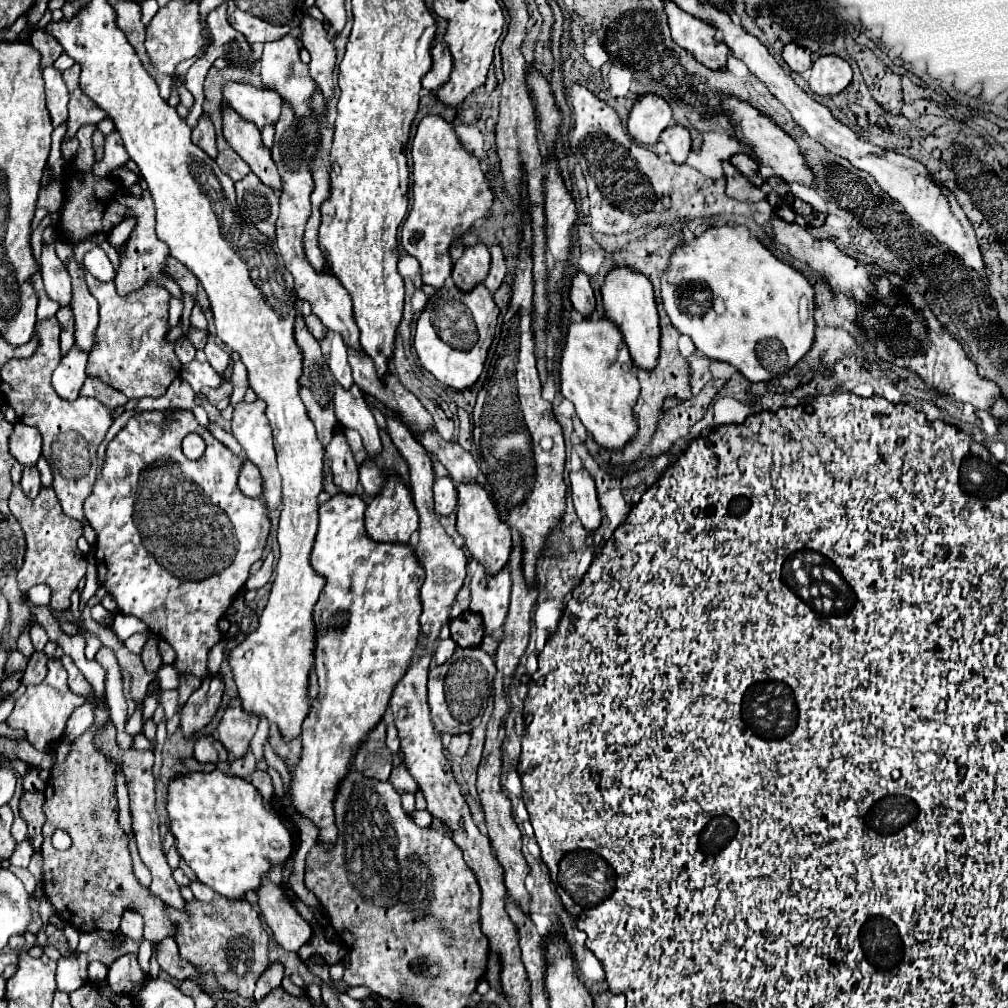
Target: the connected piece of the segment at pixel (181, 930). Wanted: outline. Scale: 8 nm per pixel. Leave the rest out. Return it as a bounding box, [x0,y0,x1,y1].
[164,897,268,997]

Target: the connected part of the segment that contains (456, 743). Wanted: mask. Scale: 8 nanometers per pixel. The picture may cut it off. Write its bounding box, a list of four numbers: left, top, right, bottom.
[450,733,470,755]

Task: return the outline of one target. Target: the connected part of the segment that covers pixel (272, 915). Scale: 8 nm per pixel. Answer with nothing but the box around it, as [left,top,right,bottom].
[258,879,312,951]

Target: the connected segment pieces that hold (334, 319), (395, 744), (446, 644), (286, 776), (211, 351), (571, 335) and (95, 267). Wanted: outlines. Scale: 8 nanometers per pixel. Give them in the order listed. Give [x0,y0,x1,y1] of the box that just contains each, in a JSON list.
[[272,103,364,353],[386,725,400,753],[434,639,456,665],[264,743,290,795],[204,337,230,375],[560,319,640,451],[84,247,114,281]]

